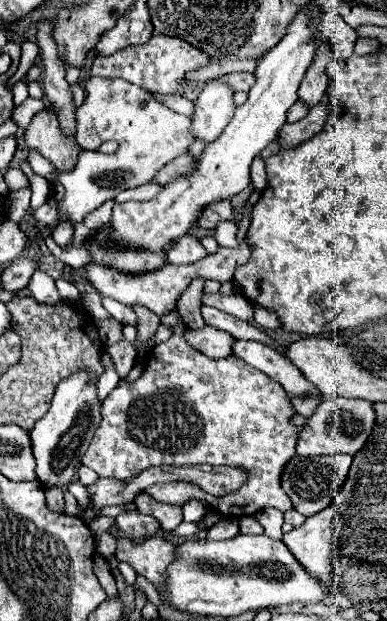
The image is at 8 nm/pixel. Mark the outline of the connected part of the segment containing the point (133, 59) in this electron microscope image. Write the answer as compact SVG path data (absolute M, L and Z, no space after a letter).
M153 34L147 44L127 46L111 56L97 56L93 60L91 74L103 76L103 78L123 78L131 84L145 88L151 94L183 94L185 86L187 86L185 72L189 72L193 68L201 68L203 64L207 64L207 60L209 58L199 48L187 44L181 38Z

